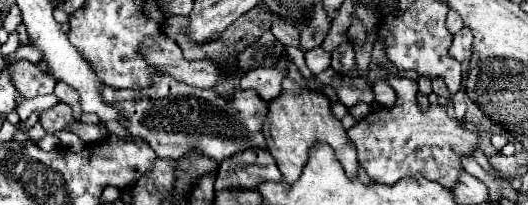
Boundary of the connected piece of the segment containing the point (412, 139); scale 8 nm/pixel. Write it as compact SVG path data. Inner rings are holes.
M387 76L387 84L397 92L395 106L393 108L375 108L369 116L365 116L353 128L347 130L351 142L357 148L357 158L361 162L361 166L365 168L365 172L369 174L369 178L373 182L381 182L381 184L395 184L401 178L423 176L431 182L439 182L443 188L453 188L457 184L459 172L463 170L461 154L463 152L471 154L473 148L479 148L477 134L459 128L457 122L453 122L447 116L447 110L439 104L431 104L427 112L421 112L417 106L417 82L399 78L399 76Z

